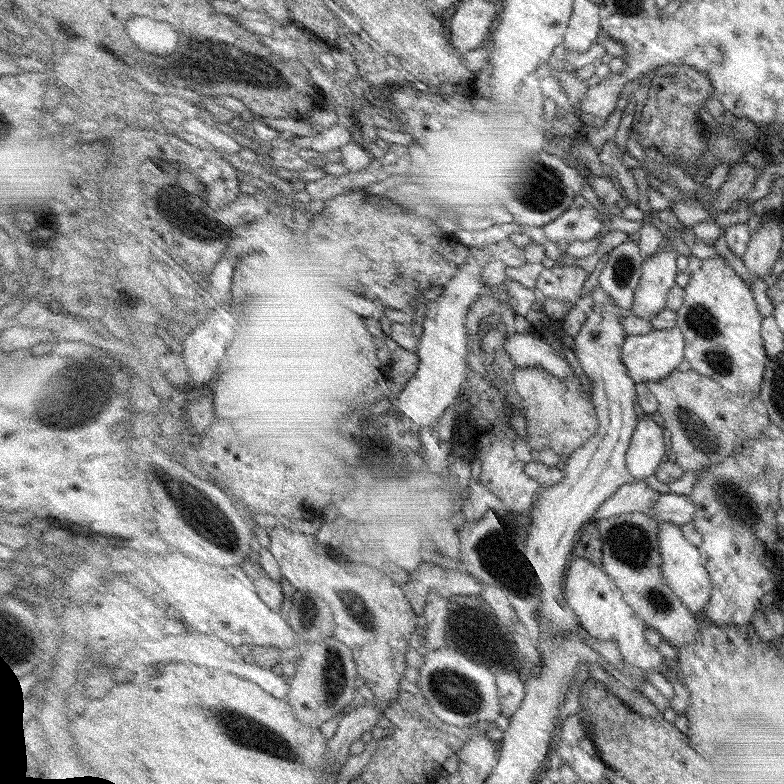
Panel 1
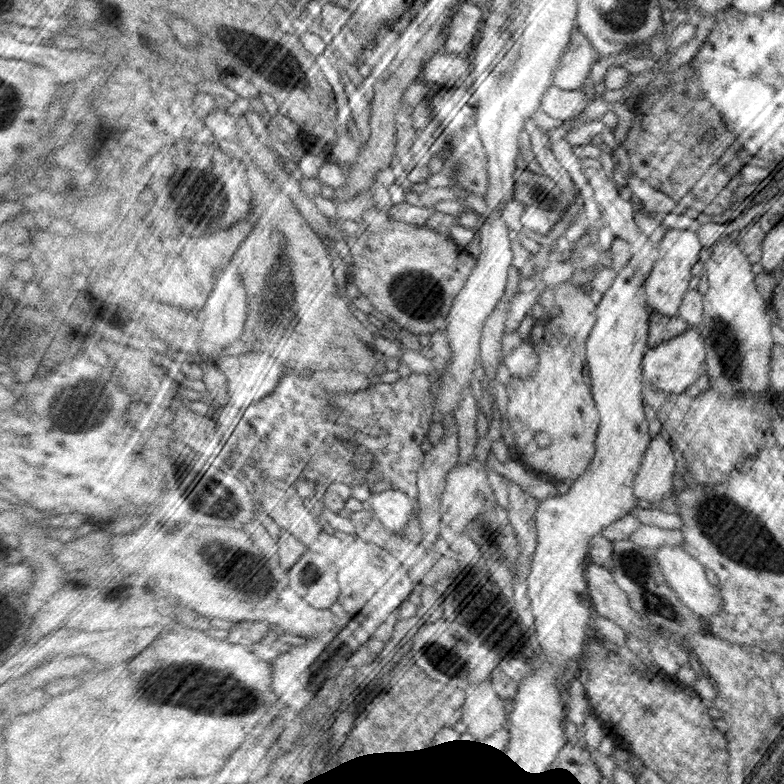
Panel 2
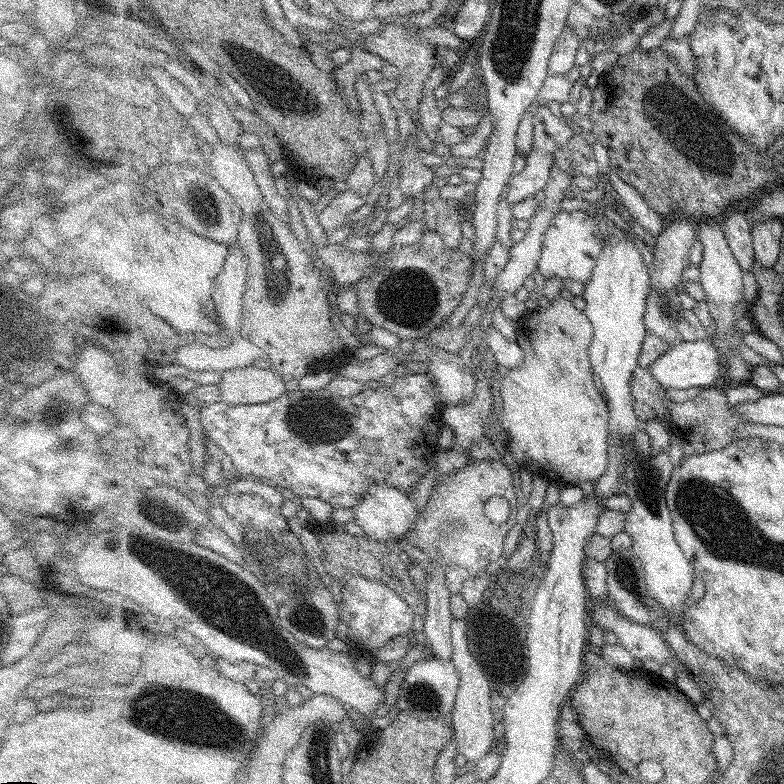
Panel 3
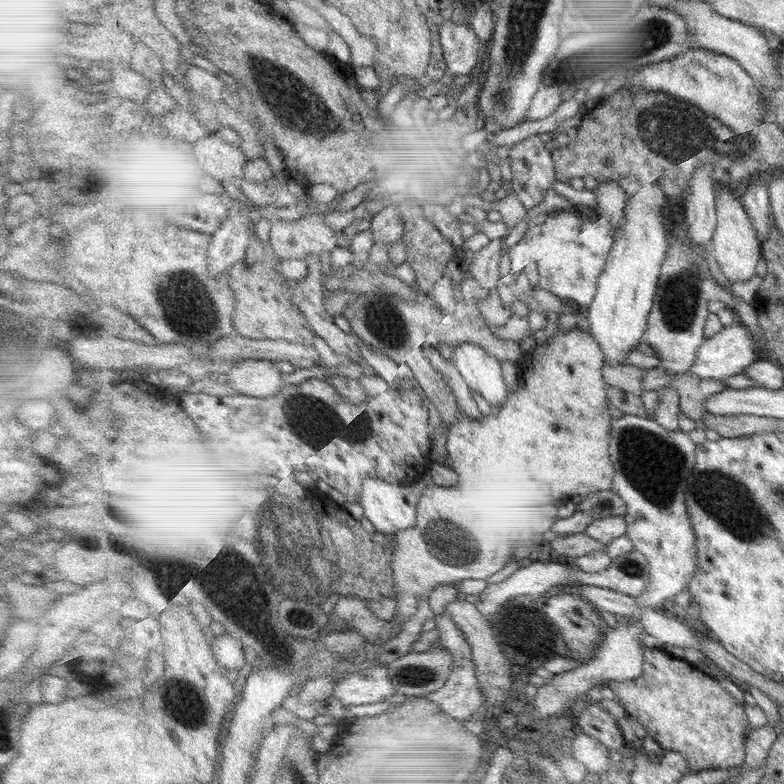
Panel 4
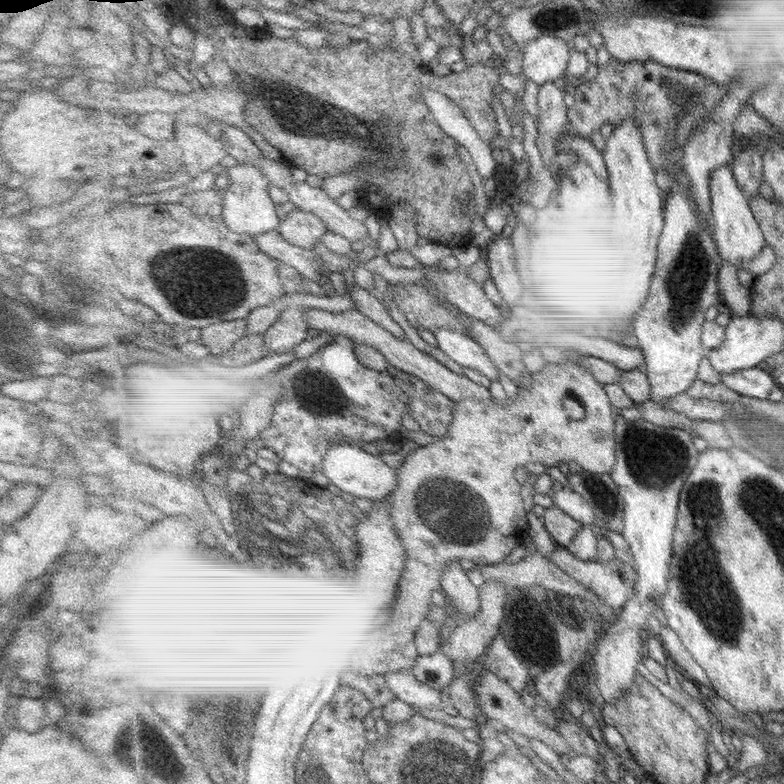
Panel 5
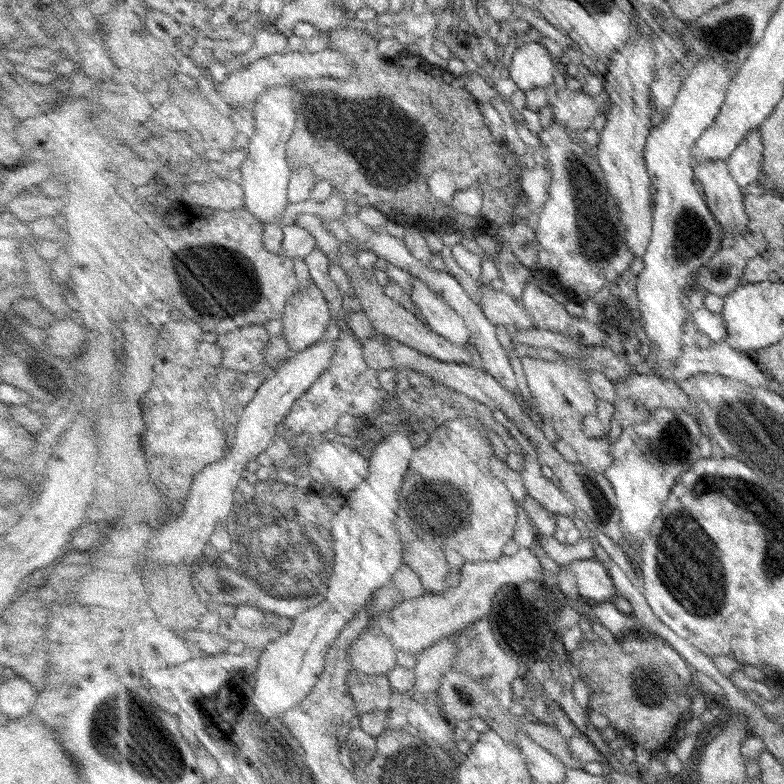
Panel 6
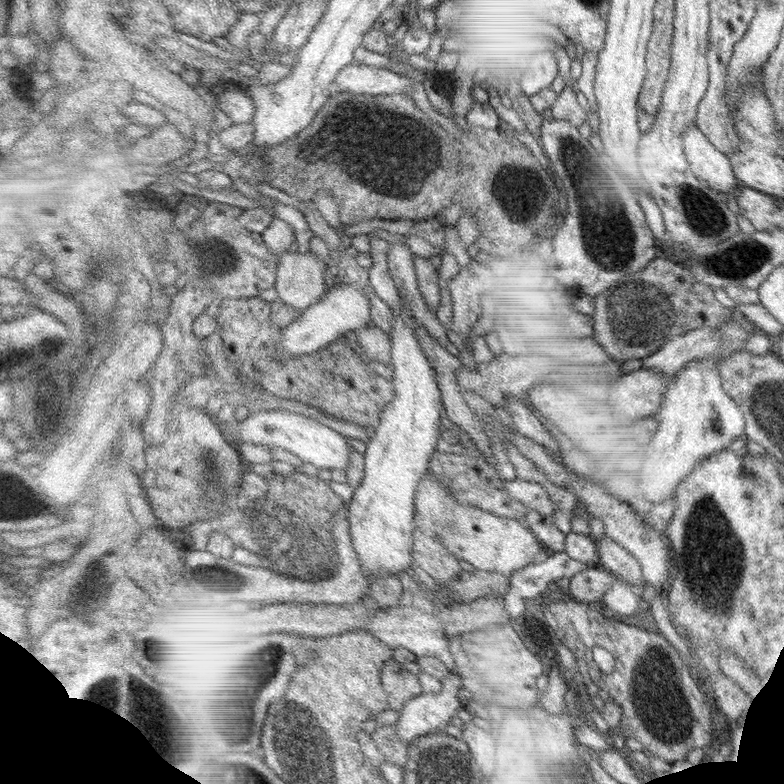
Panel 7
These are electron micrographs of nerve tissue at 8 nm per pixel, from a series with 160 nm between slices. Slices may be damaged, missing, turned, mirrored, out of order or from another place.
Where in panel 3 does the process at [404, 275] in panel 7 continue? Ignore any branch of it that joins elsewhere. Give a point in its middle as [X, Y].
[507, 353]

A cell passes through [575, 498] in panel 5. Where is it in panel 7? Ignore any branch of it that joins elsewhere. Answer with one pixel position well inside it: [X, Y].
[531, 494]

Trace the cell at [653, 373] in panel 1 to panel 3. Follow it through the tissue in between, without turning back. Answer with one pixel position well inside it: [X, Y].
[696, 364]

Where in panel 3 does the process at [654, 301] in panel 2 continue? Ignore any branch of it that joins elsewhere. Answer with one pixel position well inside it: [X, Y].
[672, 256]

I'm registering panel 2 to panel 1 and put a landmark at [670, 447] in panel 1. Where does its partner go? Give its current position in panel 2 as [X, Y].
[679, 482]

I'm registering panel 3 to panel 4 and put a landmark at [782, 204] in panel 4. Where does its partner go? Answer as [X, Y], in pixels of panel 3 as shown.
[759, 208]

